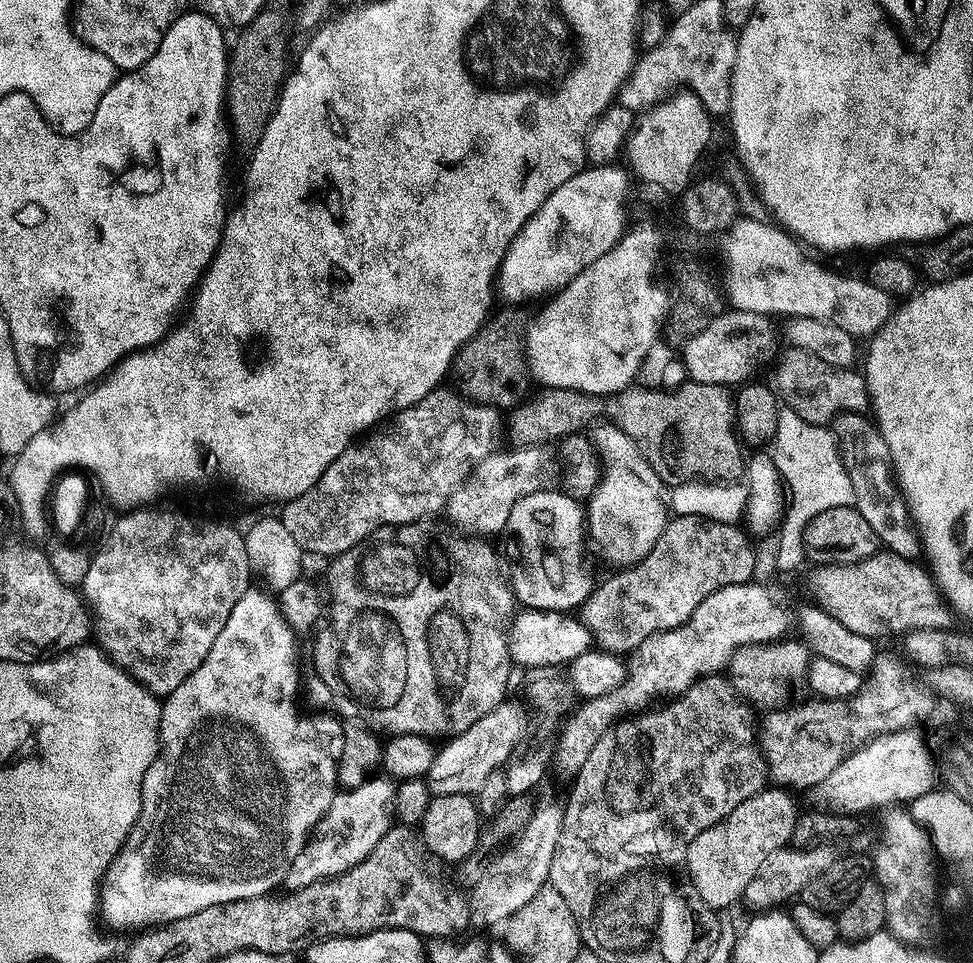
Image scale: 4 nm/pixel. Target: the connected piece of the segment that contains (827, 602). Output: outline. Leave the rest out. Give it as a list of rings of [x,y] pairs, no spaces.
[[[880,556],[857,558],[851,562],[835,562],[816,568],[808,580],[808,588],[819,607],[824,608],[846,630],[854,634],[879,638],[887,632],[951,629],[954,612],[946,603],[936,581],[923,567],[897,556],[883,560]]]

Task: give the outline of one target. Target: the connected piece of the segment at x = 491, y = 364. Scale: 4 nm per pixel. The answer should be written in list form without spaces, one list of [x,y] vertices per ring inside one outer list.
[[[508,306],[505,309],[493,320],[491,317],[454,357],[455,387],[467,399],[475,400],[477,404],[489,404],[497,410],[512,410],[523,405],[530,385],[528,358],[524,350],[526,316],[524,320],[523,314],[515,307]]]

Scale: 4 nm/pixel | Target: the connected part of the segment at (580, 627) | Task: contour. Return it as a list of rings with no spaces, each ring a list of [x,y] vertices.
[[[532,609],[519,611],[511,621],[508,637],[511,661],[523,669],[538,666],[569,665],[575,658],[592,648],[593,638],[583,621],[562,612],[542,612]]]

